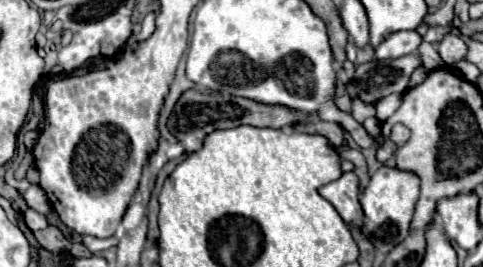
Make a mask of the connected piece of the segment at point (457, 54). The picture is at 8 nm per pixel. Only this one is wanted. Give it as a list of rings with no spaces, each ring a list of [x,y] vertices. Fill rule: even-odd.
[[[446,33],[444,39],[438,43],[438,55],[444,59],[446,65],[452,65],[452,63],[464,59],[466,43],[462,41],[462,37],[458,37],[454,33]]]

